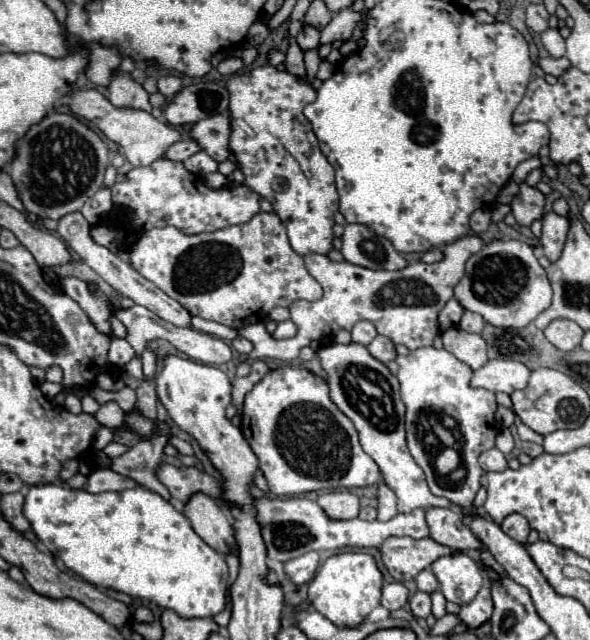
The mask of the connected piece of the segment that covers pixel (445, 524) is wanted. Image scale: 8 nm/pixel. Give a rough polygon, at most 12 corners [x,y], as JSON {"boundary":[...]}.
{"boundary":[[427,509],[431,539],[457,551],[485,547],[451,509]]}

